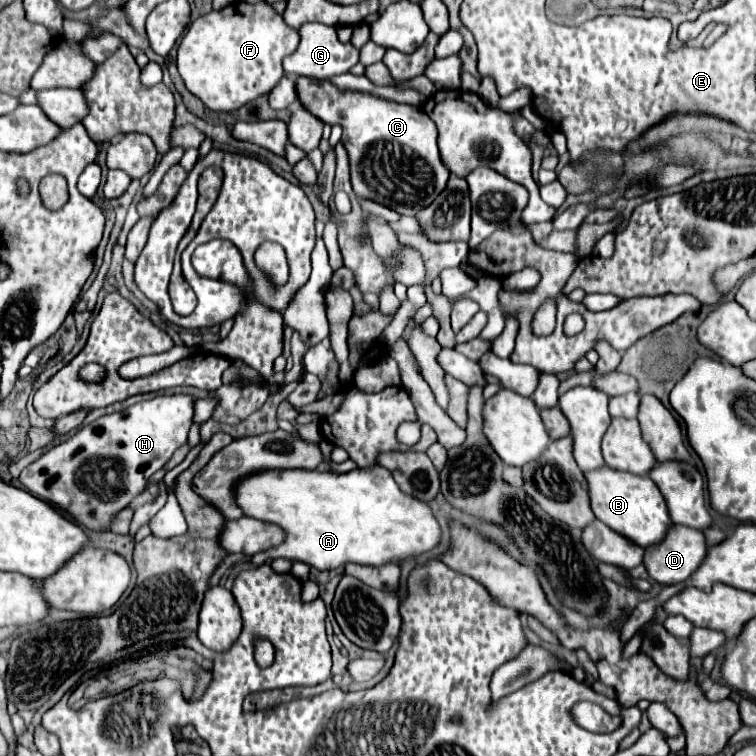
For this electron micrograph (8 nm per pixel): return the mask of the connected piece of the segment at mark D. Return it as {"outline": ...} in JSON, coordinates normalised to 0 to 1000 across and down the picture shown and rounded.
{"outline":[[[886,694],[886,700],[881,702],[878,713],[873,716],[873,721],[862,721],[857,726],[852,726],[852,750],[857,755],[857,761],[870,769],[873,774],[894,774],[907,769],[929,745],[931,734],[934,734],[934,716],[929,702],[921,700],[910,700],[905,694]]]}

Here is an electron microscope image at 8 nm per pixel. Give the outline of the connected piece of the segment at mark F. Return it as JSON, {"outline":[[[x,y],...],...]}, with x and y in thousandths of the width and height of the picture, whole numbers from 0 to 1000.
{"outline":[[[312,1],[291,15],[278,15],[251,30],[235,62],[235,97],[254,126],[278,147],[312,147],[320,139],[357,123],[378,99],[373,78],[392,67],[397,44],[376,33],[360,7]]]}

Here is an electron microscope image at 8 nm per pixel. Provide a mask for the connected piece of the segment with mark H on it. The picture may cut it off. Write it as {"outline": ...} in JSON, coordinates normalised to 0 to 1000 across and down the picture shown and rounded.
{"outline":[[[209,522],[159,546],[138,549],[77,586],[32,623],[34,647],[56,663],[93,679],[119,702],[146,702],[153,681],[185,655],[196,634],[246,586],[257,552],[257,525]]]}

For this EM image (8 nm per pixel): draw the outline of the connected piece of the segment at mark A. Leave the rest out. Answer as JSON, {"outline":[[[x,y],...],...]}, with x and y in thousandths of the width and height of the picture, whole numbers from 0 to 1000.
{"outline":[[[495,615],[495,618],[487,618],[487,620],[468,620],[468,623],[460,623],[460,626],[444,626],[444,623],[405,623],[405,620],[349,620],[349,623],[339,623],[339,626],[331,626],[331,631],[323,631],[315,636],[315,642],[310,642],[310,663],[312,668],[323,676],[323,681],[328,684],[336,684],[341,689],[349,689],[349,692],[362,692],[368,694],[378,710],[370,721],[362,721],[347,731],[339,731],[333,737],[333,745],[336,747],[347,747],[352,742],[362,742],[362,739],[384,739],[384,742],[402,742],[405,747],[410,750],[418,750],[423,755],[431,755],[431,753],[444,753],[450,747],[458,747],[458,745],[474,745],[474,747],[508,747],[508,745],[526,745],[529,739],[537,739],[537,737],[548,737],[548,734],[556,734],[556,731],[563,731],[569,726],[574,726],[582,716],[582,694],[579,689],[574,687],[569,671],[561,665],[561,663],[550,663],[548,657],[540,657],[537,652],[532,652],[519,631],[519,626],[513,626],[513,620],[503,618],[503,615]]]}

